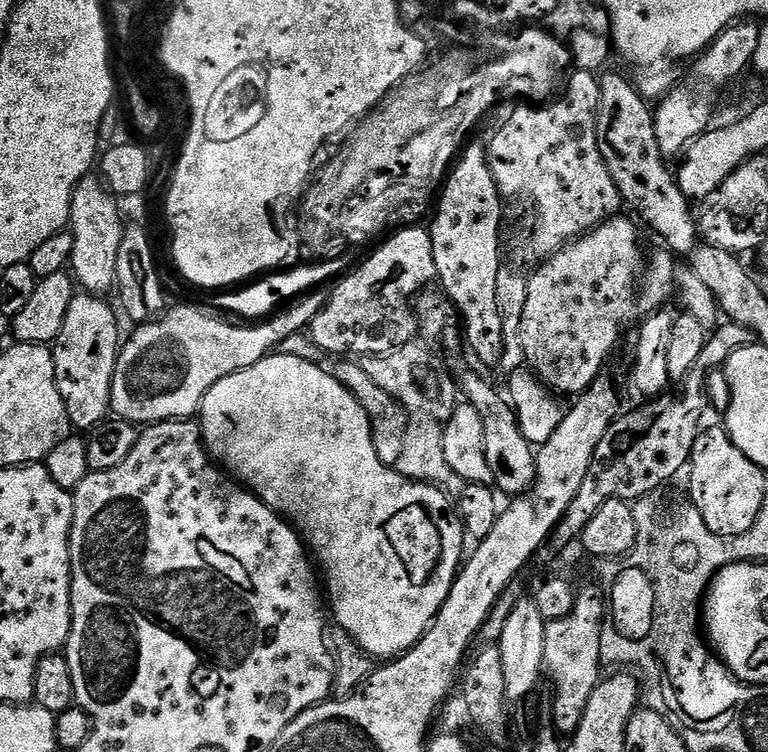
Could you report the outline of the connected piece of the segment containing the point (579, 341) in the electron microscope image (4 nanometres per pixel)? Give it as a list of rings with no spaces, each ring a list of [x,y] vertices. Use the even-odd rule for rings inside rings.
[[[621,214],[613,216],[611,220],[607,220],[605,224],[597,226],[593,232],[587,232],[578,240],[573,240],[572,243],[564,245],[549,256],[547,260],[539,265],[540,269],[537,270],[533,276],[527,277],[528,293],[526,294],[526,306],[522,313],[522,322],[520,326],[521,342],[518,345],[519,351],[524,351],[524,356],[527,367],[535,372],[553,393],[561,394],[560,392],[572,392],[571,394],[579,394],[585,392],[592,383],[599,378],[605,371],[604,363],[608,360],[608,355],[616,348],[616,343],[620,340],[620,335],[627,330],[628,327],[639,325],[645,316],[652,315],[653,312],[659,312],[665,307],[664,299],[668,296],[668,291],[676,284],[676,296],[680,299],[680,308],[685,312],[689,312],[694,318],[698,318],[698,322],[702,322],[702,326],[706,329],[712,330],[717,327],[718,319],[718,305],[714,294],[710,294],[710,290],[705,284],[698,279],[698,274],[694,274],[691,266],[684,266],[684,268],[676,268],[678,263],[677,257],[667,250],[661,250],[648,265],[644,265],[640,261],[640,232],[636,229],[637,221],[635,219],[627,220],[627,215]]]

